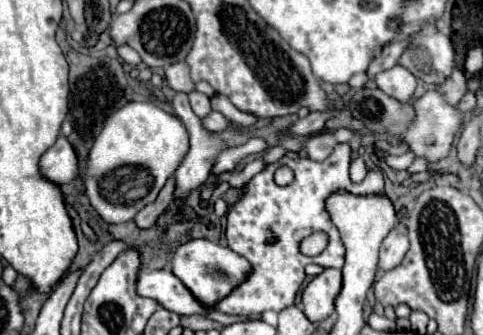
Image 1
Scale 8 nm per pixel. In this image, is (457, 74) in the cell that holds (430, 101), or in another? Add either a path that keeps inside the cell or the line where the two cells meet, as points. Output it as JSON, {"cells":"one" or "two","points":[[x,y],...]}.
{"cells":"two","points":[[438,87],[438,89],[444,94],[446,101],[450,103],[450,105],[458,107]]}

